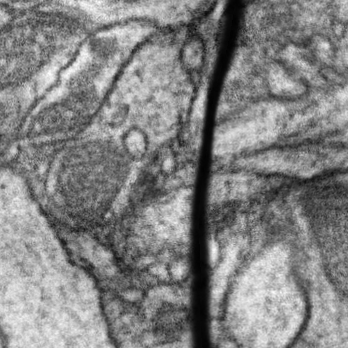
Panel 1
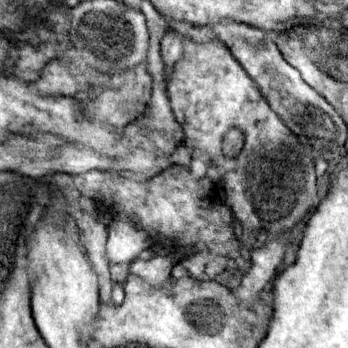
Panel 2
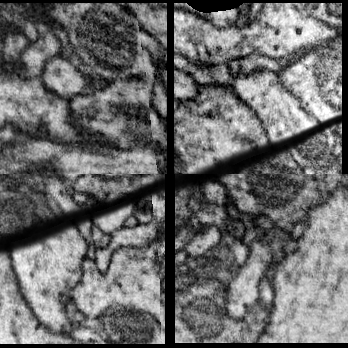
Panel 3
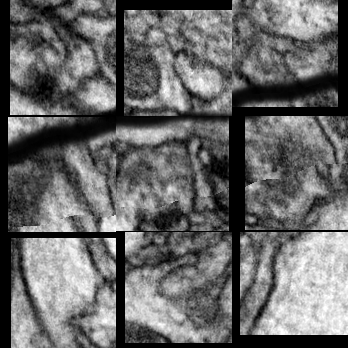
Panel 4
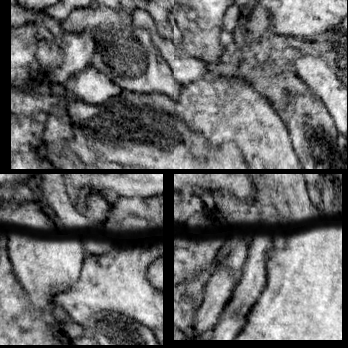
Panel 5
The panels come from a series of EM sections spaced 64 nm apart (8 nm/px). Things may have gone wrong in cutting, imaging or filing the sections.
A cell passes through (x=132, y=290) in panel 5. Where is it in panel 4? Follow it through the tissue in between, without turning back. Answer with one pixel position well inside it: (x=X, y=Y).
(x=194, y=319)

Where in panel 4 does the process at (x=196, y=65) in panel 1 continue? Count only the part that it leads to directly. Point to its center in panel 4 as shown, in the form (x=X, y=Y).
(x=205, y=82)

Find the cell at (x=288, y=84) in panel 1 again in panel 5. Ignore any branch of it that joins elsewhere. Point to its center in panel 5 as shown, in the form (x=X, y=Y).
(x=91, y=86)

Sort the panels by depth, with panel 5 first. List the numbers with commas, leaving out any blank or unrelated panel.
5, 4, 3, 2, 1

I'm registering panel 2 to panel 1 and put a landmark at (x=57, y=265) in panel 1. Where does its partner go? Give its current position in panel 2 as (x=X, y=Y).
(x=308, y=268)

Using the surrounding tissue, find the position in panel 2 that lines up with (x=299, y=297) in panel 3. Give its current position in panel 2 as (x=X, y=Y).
(x=302, y=306)

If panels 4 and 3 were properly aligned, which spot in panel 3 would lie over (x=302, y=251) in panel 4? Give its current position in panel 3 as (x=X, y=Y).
(x=304, y=268)

